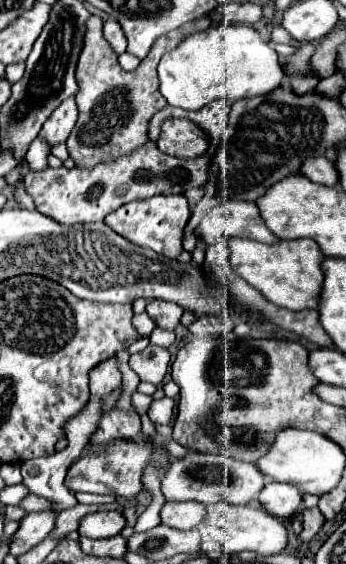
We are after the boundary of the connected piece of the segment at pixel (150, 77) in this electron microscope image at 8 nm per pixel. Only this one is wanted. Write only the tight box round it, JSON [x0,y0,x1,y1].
[66,16,210,168]

